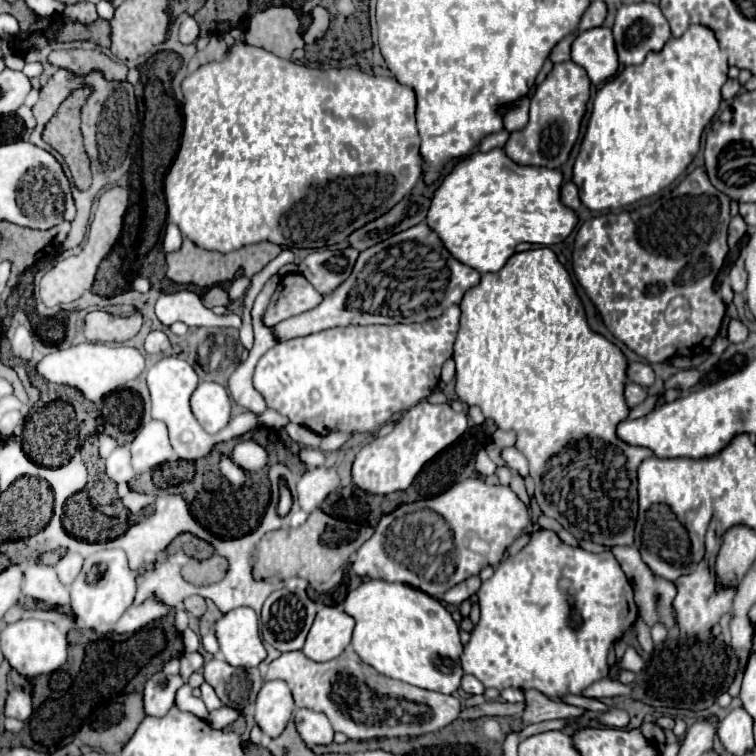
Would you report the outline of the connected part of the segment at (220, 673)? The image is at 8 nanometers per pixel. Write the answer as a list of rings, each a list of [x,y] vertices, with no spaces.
[[[212,658],[204,664],[204,680],[216,690],[224,706],[244,710],[260,692],[262,678],[258,668],[234,668],[222,658]]]

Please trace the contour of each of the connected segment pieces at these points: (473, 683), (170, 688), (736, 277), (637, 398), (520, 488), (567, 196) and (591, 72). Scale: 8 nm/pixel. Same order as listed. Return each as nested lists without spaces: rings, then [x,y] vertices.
[[[468,674],[462,678],[462,690],[468,692],[468,694],[484,694],[482,682],[474,676],[468,676]]]
[[[156,672],[152,678],[146,680],[144,686],[144,710],[148,716],[160,718],[172,706],[176,698],[176,690],[182,686],[180,676],[168,676],[164,672]]]
[[[738,258],[730,270],[730,284],[734,294],[742,294],[746,290],[746,270],[744,270],[744,260]]]
[[[628,382],[628,384],[626,384],[626,402],[628,402],[628,406],[630,406],[630,408],[638,406],[640,402],[644,402],[644,400],[646,400],[646,396],[648,396],[648,392],[646,392],[642,386],[632,384],[632,382]]]
[[[512,474],[510,478],[510,488],[518,494],[520,500],[524,500],[526,506],[530,506],[530,500],[528,500],[528,494],[526,494],[526,488],[524,488],[524,478],[520,474]]]
[[[566,182],[562,186],[562,202],[572,208],[572,210],[578,210],[580,208],[580,198],[578,198],[578,188],[574,182]]]
[[[602,26],[580,32],[572,44],[572,60],[582,64],[594,84],[612,78],[620,66],[612,30]]]

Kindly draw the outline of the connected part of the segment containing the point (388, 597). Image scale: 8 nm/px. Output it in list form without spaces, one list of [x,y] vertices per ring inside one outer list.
[[[368,580],[348,594],[344,612],[356,620],[352,648],[378,674],[442,694],[454,694],[460,688],[464,672],[460,666],[462,642],[458,624],[432,596],[408,584]]]

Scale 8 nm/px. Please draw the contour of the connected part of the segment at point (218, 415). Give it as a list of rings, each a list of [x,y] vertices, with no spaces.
[[[216,382],[198,384],[192,394],[192,412],[208,434],[220,432],[230,420],[230,398],[226,388]]]

